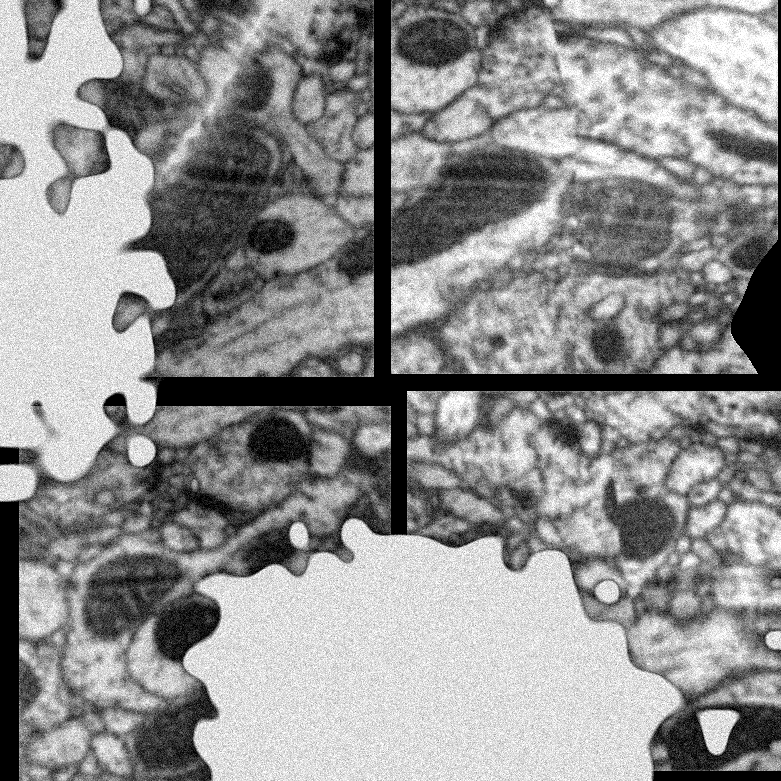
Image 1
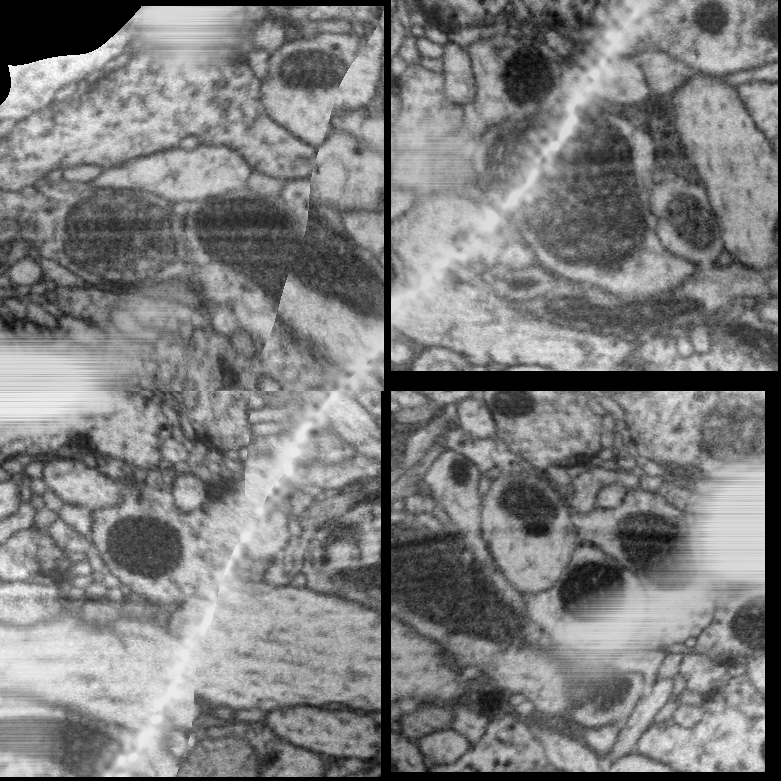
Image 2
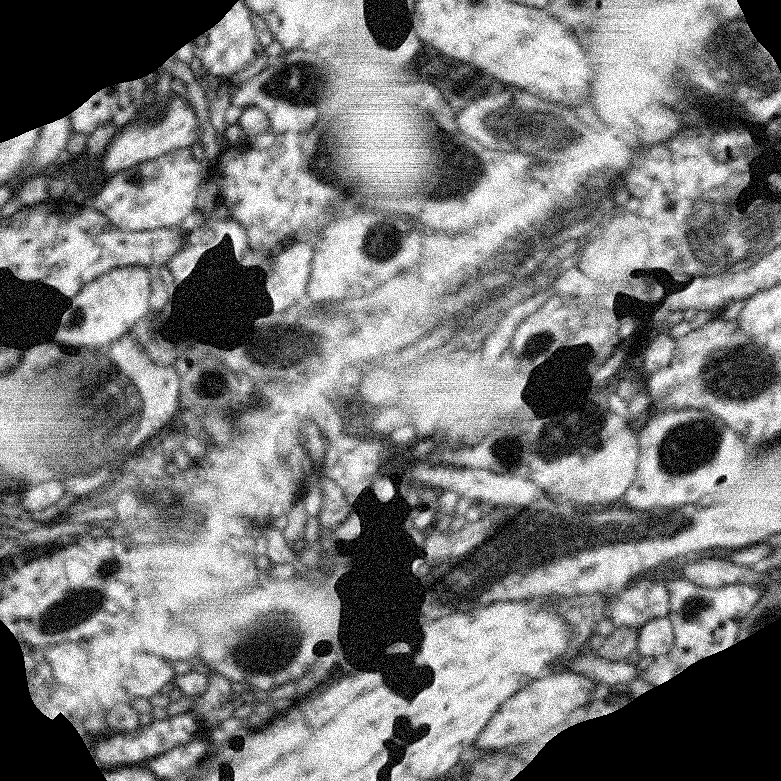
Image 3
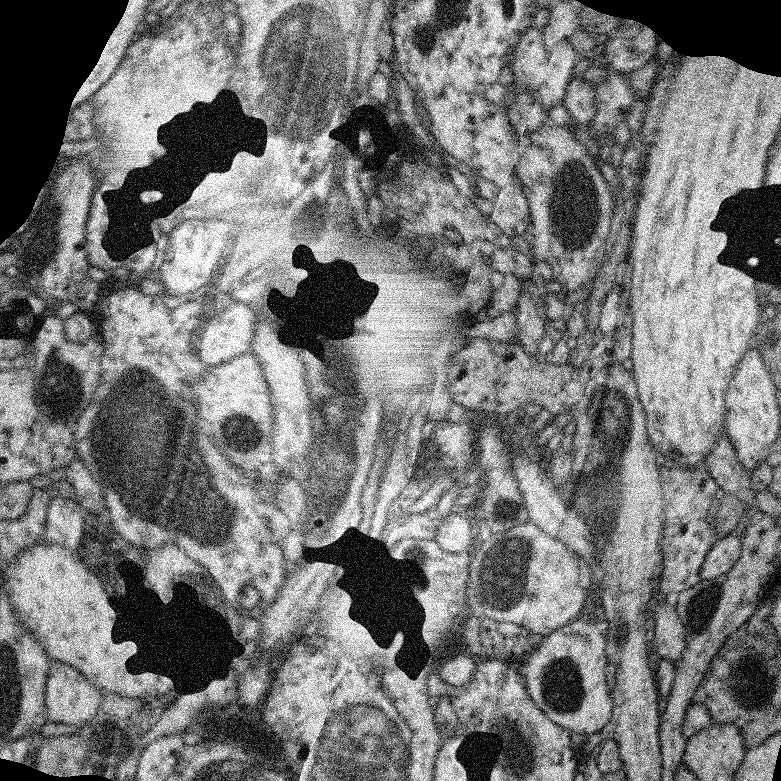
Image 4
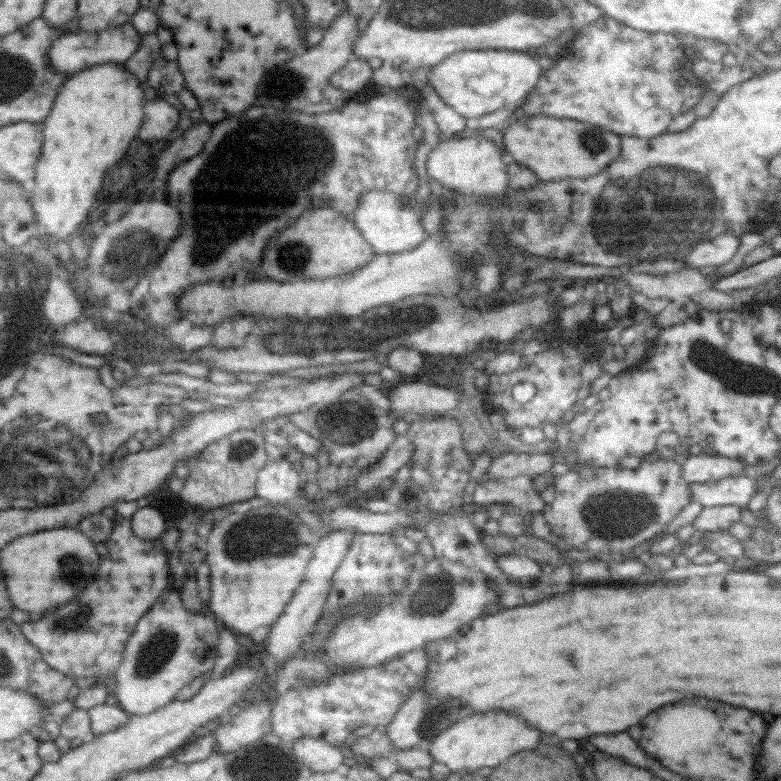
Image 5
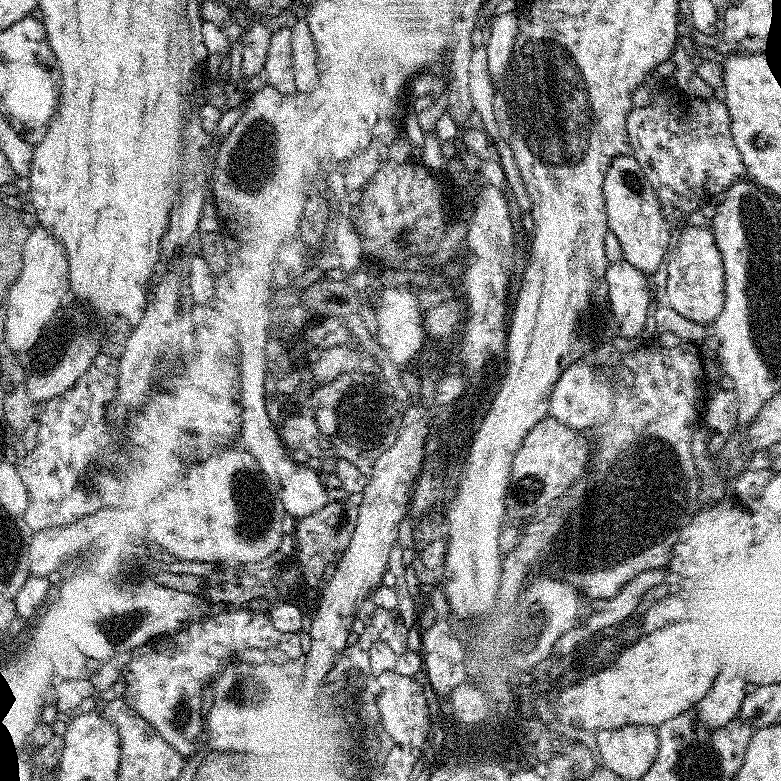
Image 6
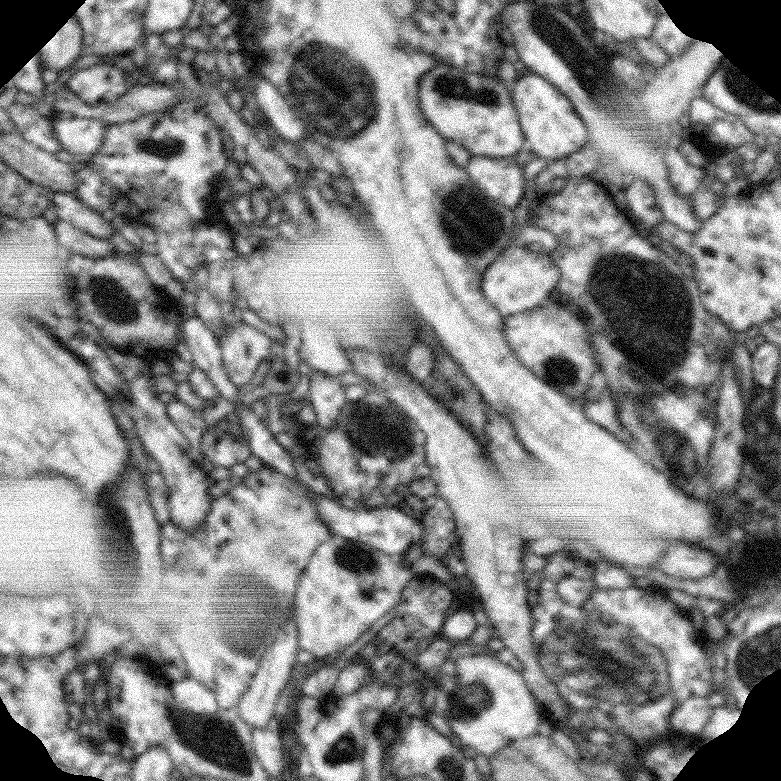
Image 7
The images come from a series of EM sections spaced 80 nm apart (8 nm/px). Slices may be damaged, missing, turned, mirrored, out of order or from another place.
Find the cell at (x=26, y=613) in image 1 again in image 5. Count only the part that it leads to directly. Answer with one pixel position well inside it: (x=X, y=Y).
(x=43, y=570)

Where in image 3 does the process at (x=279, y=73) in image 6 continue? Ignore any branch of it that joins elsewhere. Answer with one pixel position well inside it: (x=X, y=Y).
(x=142, y=678)

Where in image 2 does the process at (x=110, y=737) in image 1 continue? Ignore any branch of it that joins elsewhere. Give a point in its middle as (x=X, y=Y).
(x=646, y=710)

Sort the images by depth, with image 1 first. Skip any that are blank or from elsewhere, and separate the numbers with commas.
1, 2, 3, 4, 5, 6, 7

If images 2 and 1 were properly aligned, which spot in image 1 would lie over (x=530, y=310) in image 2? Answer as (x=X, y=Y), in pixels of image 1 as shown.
(x=219, y=324)

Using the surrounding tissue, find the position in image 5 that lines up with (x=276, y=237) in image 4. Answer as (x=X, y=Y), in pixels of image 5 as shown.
(x=501, y=247)

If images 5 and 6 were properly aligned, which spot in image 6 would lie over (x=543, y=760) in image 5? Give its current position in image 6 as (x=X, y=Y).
(x=9, y=238)

